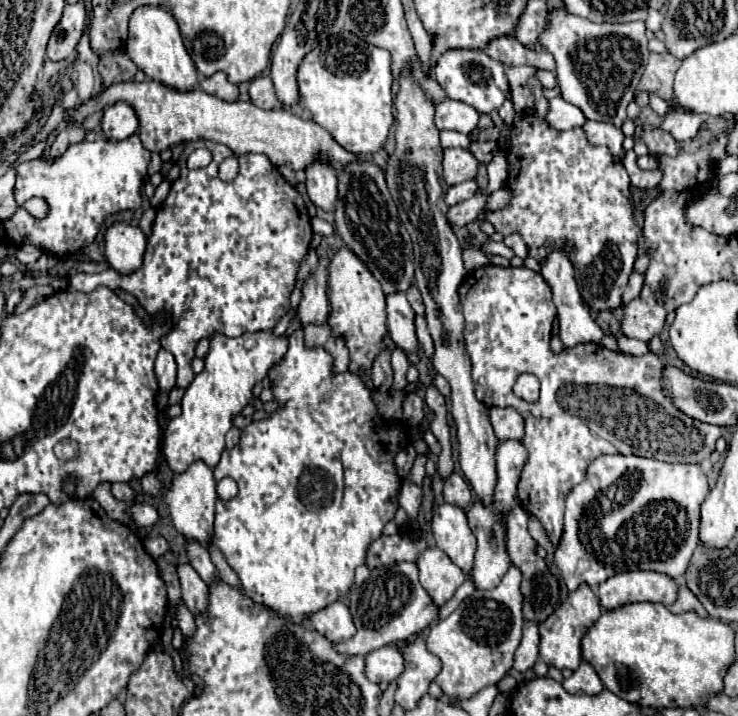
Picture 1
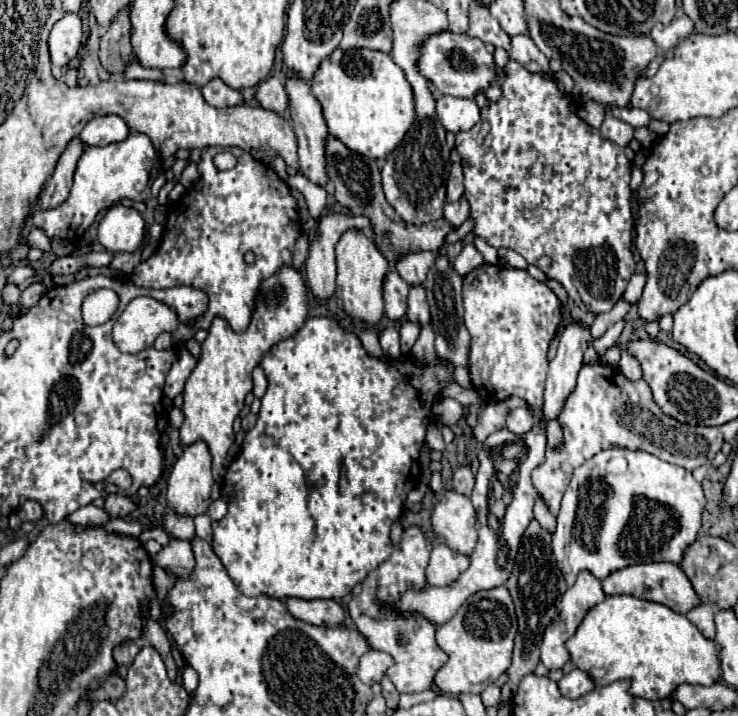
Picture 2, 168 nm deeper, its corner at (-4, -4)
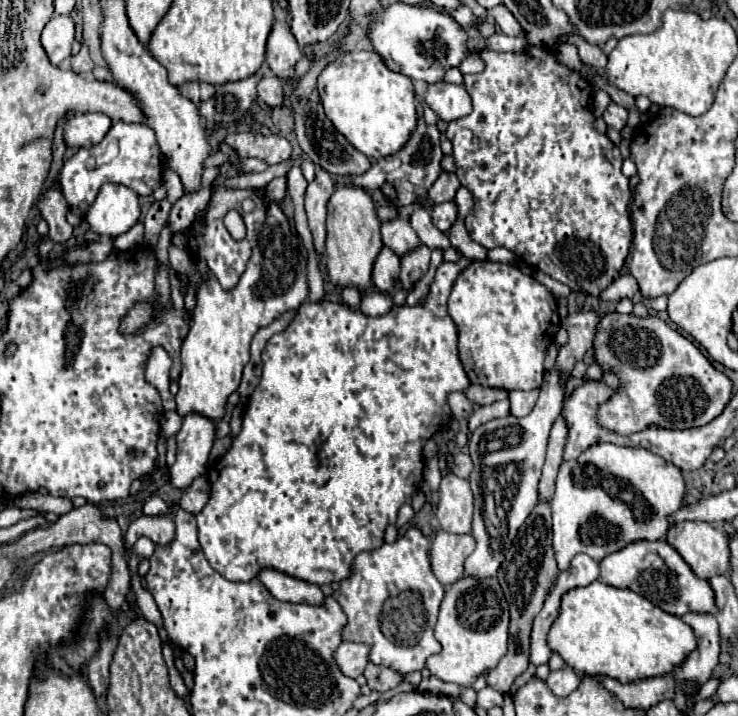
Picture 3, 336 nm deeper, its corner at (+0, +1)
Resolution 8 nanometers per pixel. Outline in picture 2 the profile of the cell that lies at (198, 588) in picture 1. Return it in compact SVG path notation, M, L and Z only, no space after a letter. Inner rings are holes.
M172 537L170 543L152 559L164 569L170 569L178 577L188 577L194 569L194 555L188 541Z

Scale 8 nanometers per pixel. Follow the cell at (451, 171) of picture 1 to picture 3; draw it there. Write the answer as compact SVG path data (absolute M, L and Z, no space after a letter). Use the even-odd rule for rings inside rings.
M442 172L440 178L430 188L430 200L432 204L442 204L448 200L454 200L456 192L460 188L460 180L454 172Z

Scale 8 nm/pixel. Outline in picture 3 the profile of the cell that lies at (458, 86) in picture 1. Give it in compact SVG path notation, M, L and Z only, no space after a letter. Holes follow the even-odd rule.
M392 4L382 10L376 22L372 22L368 34L376 52L384 58L390 70L428 84L442 82L446 70L460 66L468 56L468 34L464 26L460 26L452 16L428 8Z

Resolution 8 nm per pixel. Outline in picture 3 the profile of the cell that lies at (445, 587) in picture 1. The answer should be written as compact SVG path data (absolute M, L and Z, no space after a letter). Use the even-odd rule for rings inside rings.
M438 530L430 546L430 564L432 564L434 576L444 586L450 586L454 584L454 580L460 580L464 574L462 572L464 560L474 550L474 546L476 542L472 534L456 536L456 534Z

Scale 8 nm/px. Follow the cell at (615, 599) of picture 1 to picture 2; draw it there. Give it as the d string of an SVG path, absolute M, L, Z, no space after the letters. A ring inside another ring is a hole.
M654 561L654 563L638 563L638 565L630 565L618 571L612 571L604 581L602 581L604 593L606 595L634 595L638 599L646 599L646 601L654 601L654 603L662 603L666 607L670 607L672 611L686 615L690 609L698 607L702 601L696 595L690 579L686 577L686 573L680 569L680 565L676 563L668 563L668 561Z

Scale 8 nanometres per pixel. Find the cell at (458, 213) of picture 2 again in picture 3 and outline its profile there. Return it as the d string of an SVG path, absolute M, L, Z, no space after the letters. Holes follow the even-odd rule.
M446 202L446 204L436 204L432 208L432 222L438 230L448 230L458 218L458 206L456 202Z

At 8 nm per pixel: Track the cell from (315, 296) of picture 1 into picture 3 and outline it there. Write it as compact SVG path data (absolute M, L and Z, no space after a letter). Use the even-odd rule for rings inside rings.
M318 168L316 178L312 184L308 184L304 206L308 216L308 226L314 238L314 248L318 254L324 254L324 242L326 242L326 204L330 196L334 194L334 182L332 176Z

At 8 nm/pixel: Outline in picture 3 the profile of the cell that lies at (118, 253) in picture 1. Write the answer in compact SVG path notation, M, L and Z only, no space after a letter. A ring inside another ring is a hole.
M104 184L86 212L90 228L108 238L128 232L140 218L138 194L120 184Z

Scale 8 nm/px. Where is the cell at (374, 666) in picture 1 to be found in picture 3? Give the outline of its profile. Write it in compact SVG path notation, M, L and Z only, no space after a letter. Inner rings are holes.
M342 642L340 648L336 650L336 662L346 676L358 678L360 674L364 674L366 664L370 662L370 646L356 642Z

